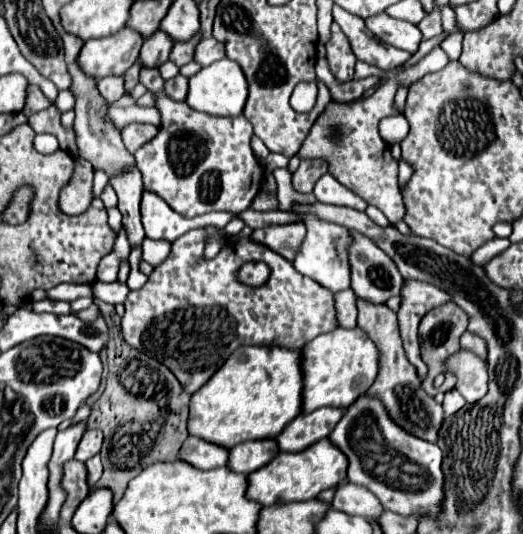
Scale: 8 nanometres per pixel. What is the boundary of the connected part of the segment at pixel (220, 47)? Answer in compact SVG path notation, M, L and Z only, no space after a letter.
M202 38L194 50L194 62L200 66L210 66L216 60L224 58L224 44L214 38Z

